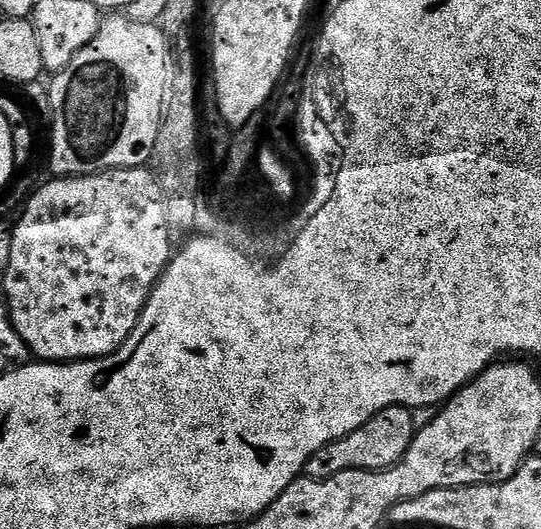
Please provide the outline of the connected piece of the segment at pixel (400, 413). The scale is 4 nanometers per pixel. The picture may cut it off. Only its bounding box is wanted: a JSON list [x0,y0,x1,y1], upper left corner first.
[304,405,414,481]

